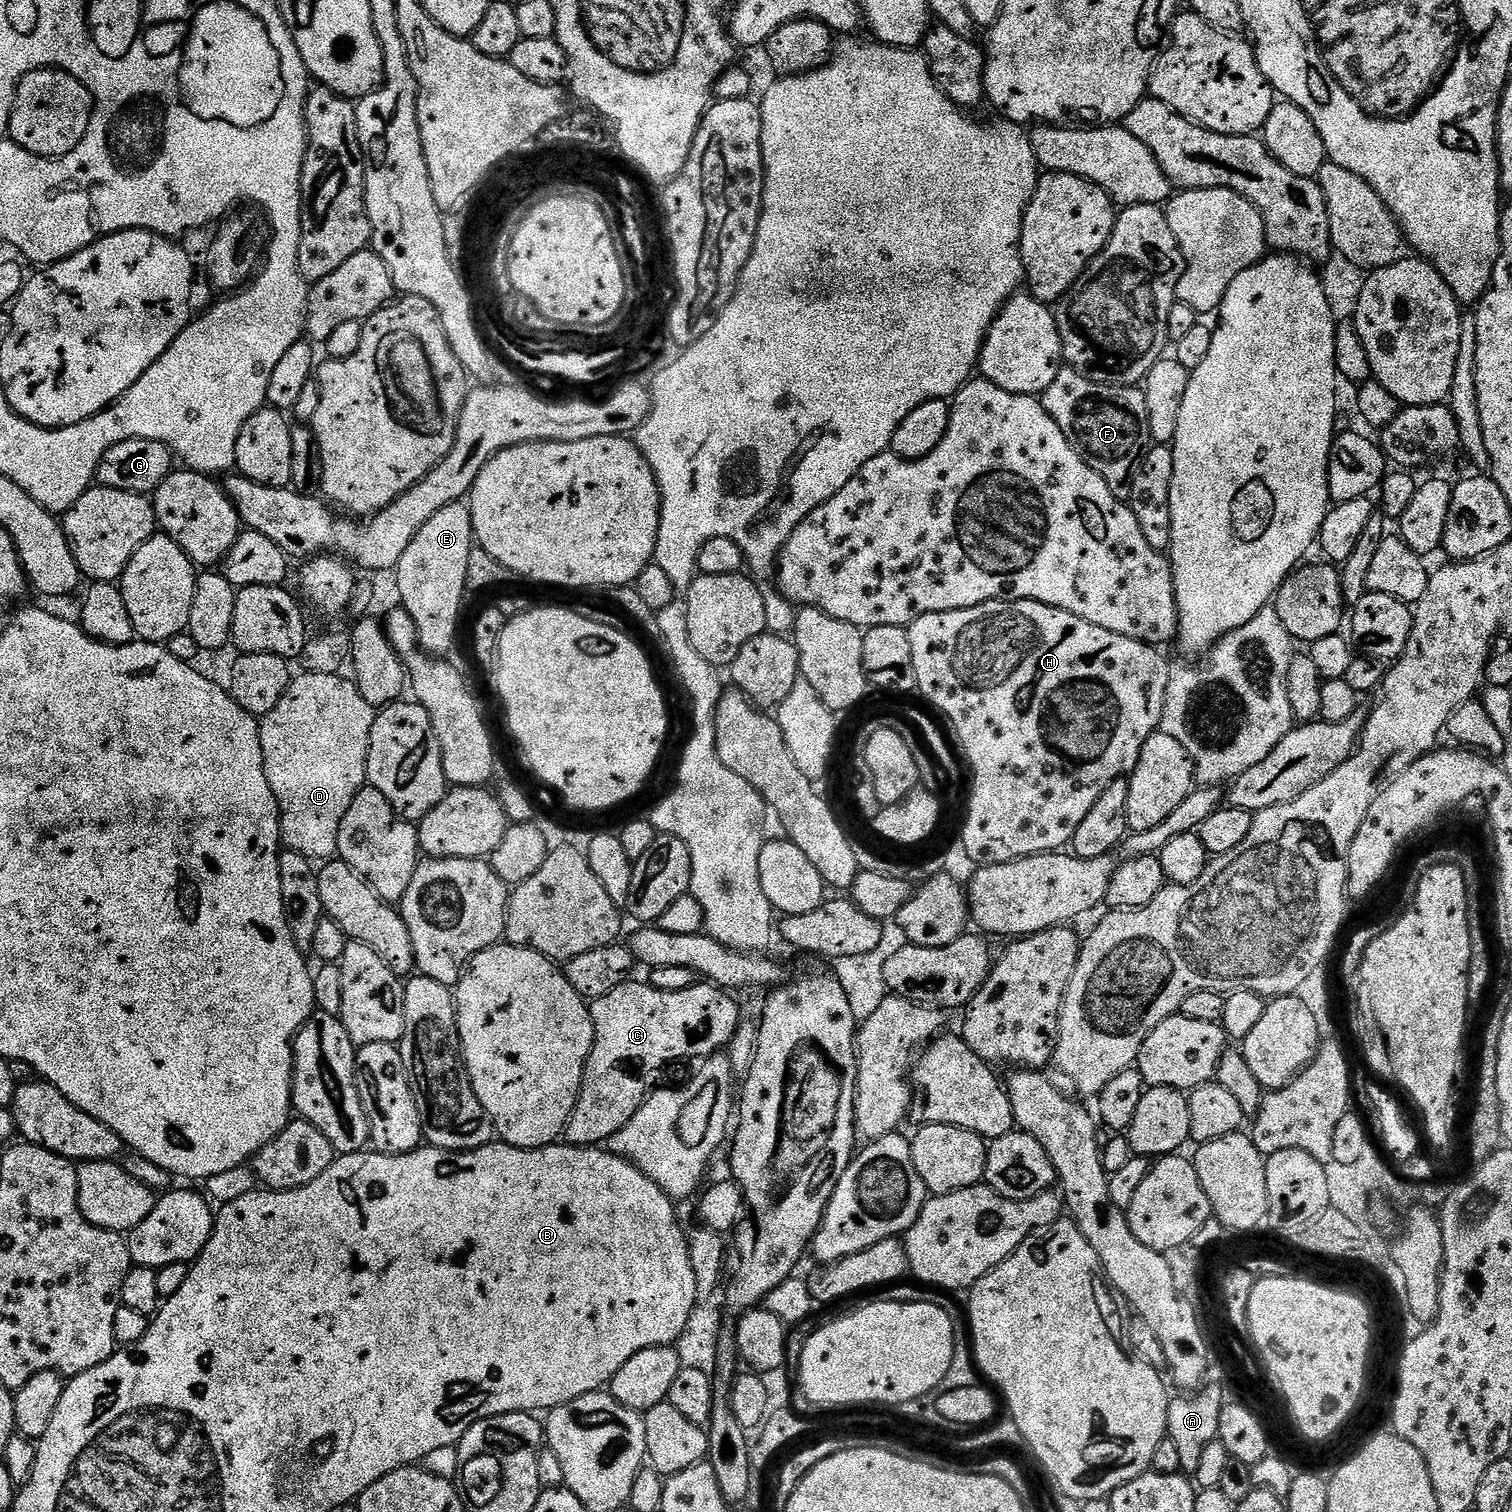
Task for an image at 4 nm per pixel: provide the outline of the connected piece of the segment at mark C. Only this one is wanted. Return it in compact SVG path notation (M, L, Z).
M648 982L632 983L620 984L610 990L610 994L591 1001L594 1046L584 1067L578 1102L570 1114L563 1134L563 1139L569 1144L575 1144L577 1148L600 1146L611 1141L612 1136L618 1134L618 1130L622 1130L622 1126L626 1126L626 1122L630 1122L634 1114L638 1114L644 1099L650 1094L648 1079L655 1072L662 1071L675 1060L692 1060L695 1056L707 1058L727 1049L742 1019L739 1006L728 997L731 995L725 989L708 982L697 982L691 988L677 992L658 990Z

